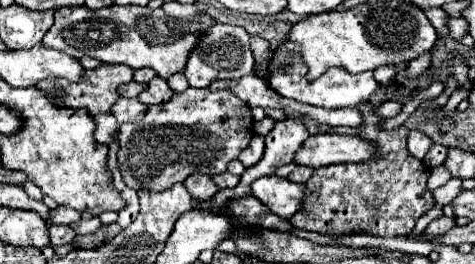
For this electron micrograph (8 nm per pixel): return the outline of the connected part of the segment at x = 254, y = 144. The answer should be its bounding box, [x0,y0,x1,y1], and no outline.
[239,136,265,168]

